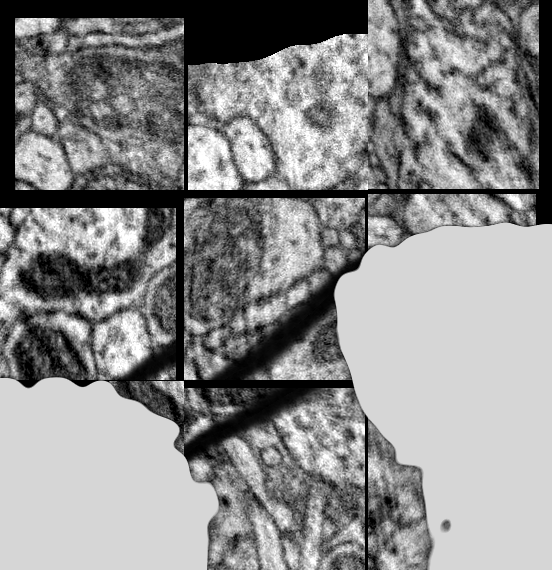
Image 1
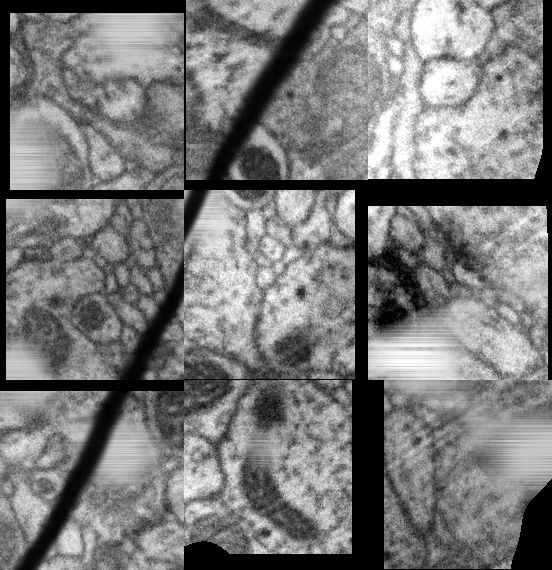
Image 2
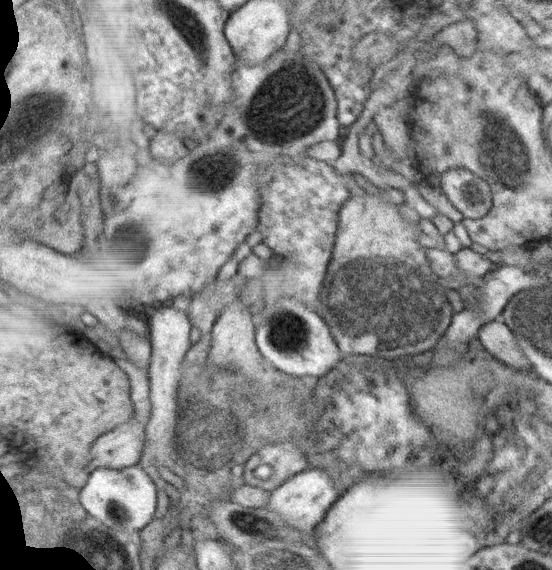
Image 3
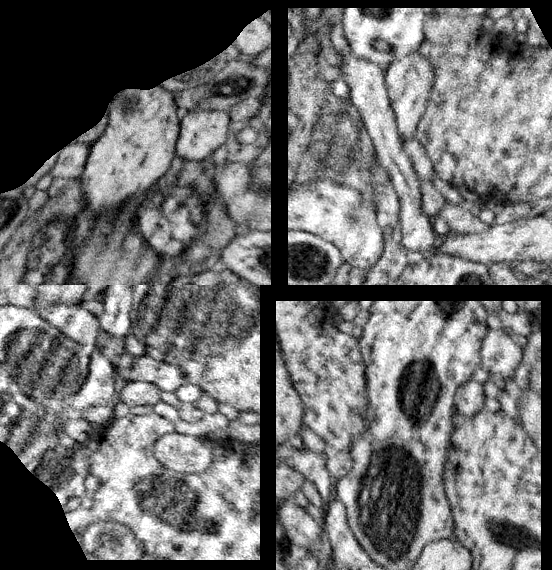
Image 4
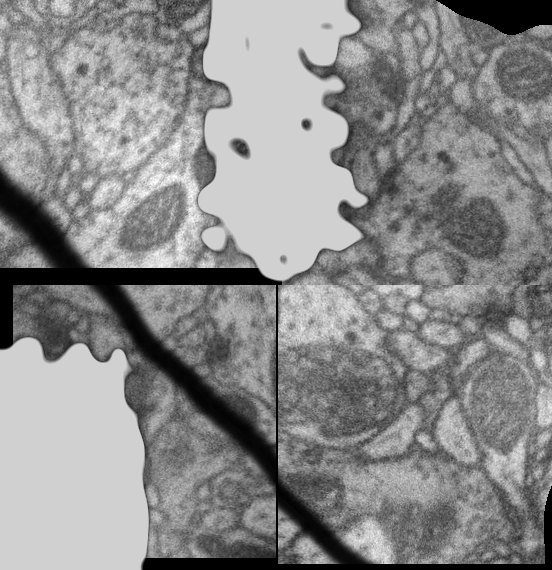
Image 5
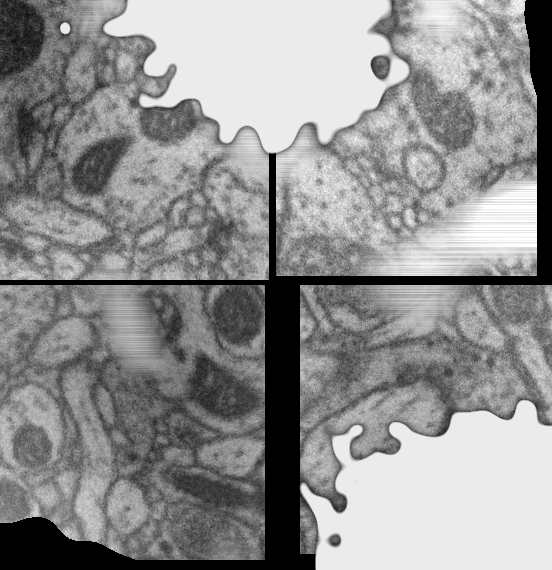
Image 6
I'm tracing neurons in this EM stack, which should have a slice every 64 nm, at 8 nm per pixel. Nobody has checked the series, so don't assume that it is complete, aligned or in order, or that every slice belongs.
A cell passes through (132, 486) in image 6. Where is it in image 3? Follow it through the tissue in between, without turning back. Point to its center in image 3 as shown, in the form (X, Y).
(212, 561)

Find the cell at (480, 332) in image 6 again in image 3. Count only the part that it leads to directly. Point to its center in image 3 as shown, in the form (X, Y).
(498, 338)

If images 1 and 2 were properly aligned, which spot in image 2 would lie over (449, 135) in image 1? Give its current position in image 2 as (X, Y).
(177, 72)

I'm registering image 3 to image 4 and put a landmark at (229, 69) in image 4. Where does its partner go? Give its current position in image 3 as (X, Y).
(251, 545)

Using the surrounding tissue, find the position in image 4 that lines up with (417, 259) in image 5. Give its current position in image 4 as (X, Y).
(205, 457)

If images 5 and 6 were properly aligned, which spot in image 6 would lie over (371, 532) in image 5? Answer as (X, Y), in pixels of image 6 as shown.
(393, 408)

